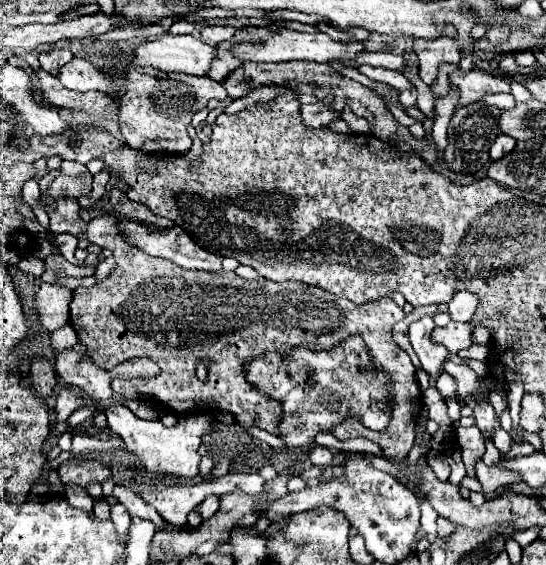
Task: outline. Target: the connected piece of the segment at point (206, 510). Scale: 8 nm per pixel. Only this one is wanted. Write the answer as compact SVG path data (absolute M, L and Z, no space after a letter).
M208 496L208 498L198 506L198 512L200 512L202 520L208 520L210 516L214 516L214 512L218 512L218 504L220 504L220 496Z

